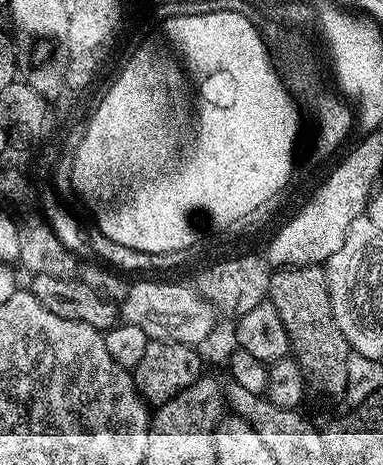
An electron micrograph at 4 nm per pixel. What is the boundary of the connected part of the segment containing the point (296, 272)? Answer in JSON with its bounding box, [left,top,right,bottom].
[268,265,352,398]

